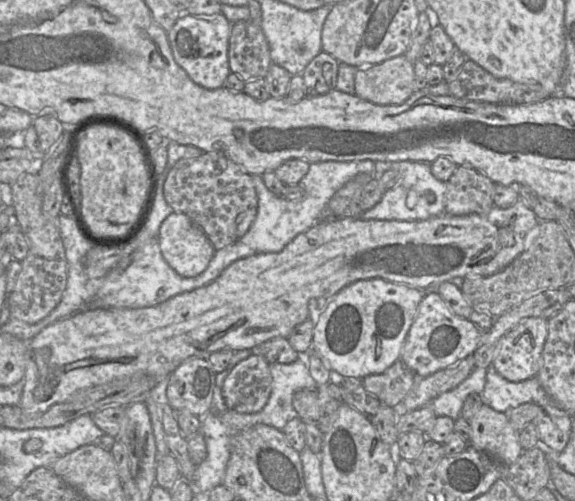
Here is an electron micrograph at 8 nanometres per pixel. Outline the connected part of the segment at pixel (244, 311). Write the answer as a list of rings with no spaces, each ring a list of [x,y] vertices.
[[[520,195],[511,206],[493,206],[487,214],[454,216],[444,212],[425,220],[411,221],[360,218],[318,221],[298,234],[281,251],[238,259],[213,282],[156,306],[83,310],[47,326],[27,342],[25,385],[19,406],[29,414],[42,414],[53,405],[66,402],[81,389],[136,375],[151,376],[157,386],[148,393],[144,402],[150,415],[158,461],[169,453],[161,417],[165,381],[184,361],[207,358],[222,349],[252,349],[275,337],[288,338],[294,327],[308,318],[315,325],[328,301],[344,287],[359,280],[381,278],[431,290],[453,277],[492,275],[505,268],[526,248],[529,231],[540,221]]]

